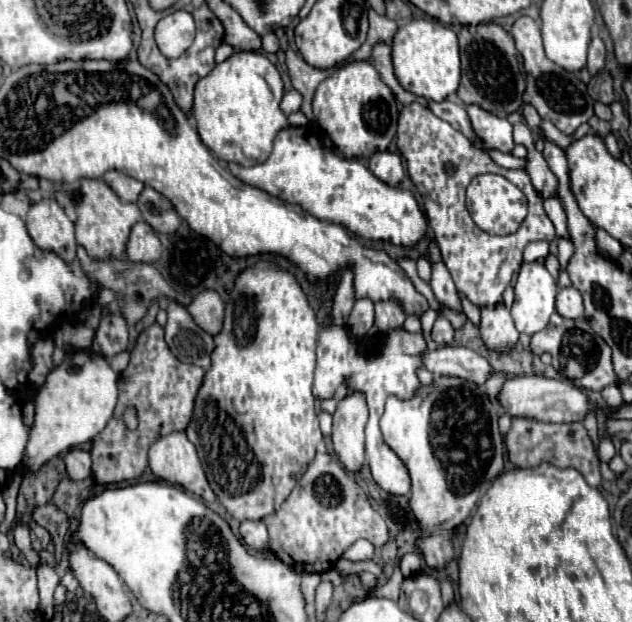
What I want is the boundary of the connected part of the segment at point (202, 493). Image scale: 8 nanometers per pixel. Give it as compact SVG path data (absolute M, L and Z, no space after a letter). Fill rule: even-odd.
M169 433L155 441L149 449L149 467L155 477L181 485L205 501L215 501L215 493L209 487L197 457L197 449L185 433Z

